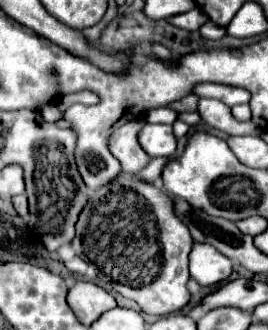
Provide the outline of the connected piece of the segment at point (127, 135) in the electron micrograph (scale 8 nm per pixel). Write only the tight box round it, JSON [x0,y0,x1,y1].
[108,119,150,175]

